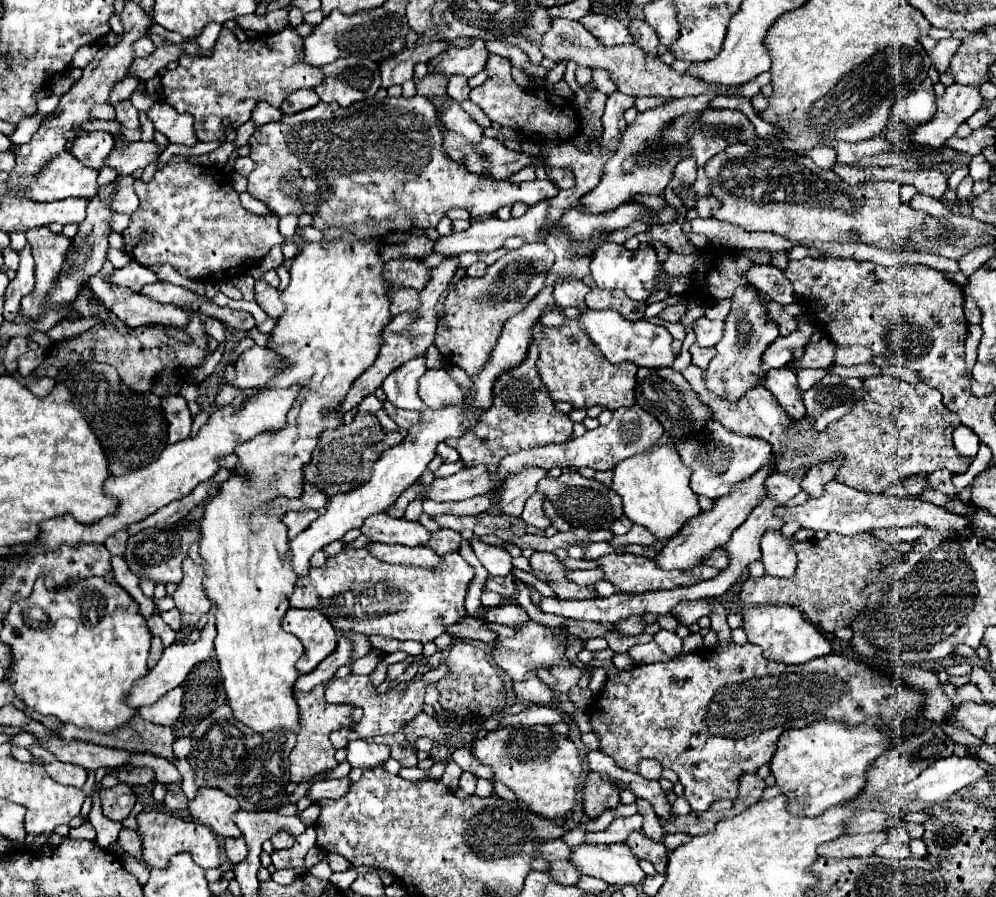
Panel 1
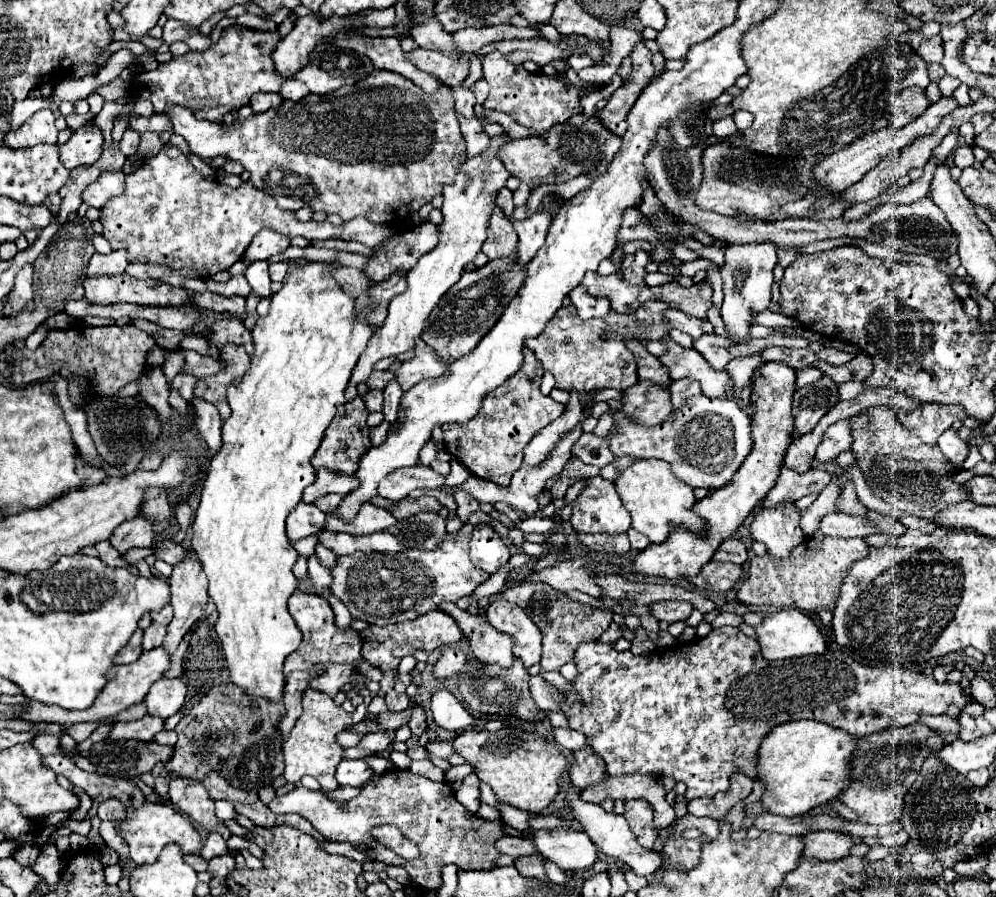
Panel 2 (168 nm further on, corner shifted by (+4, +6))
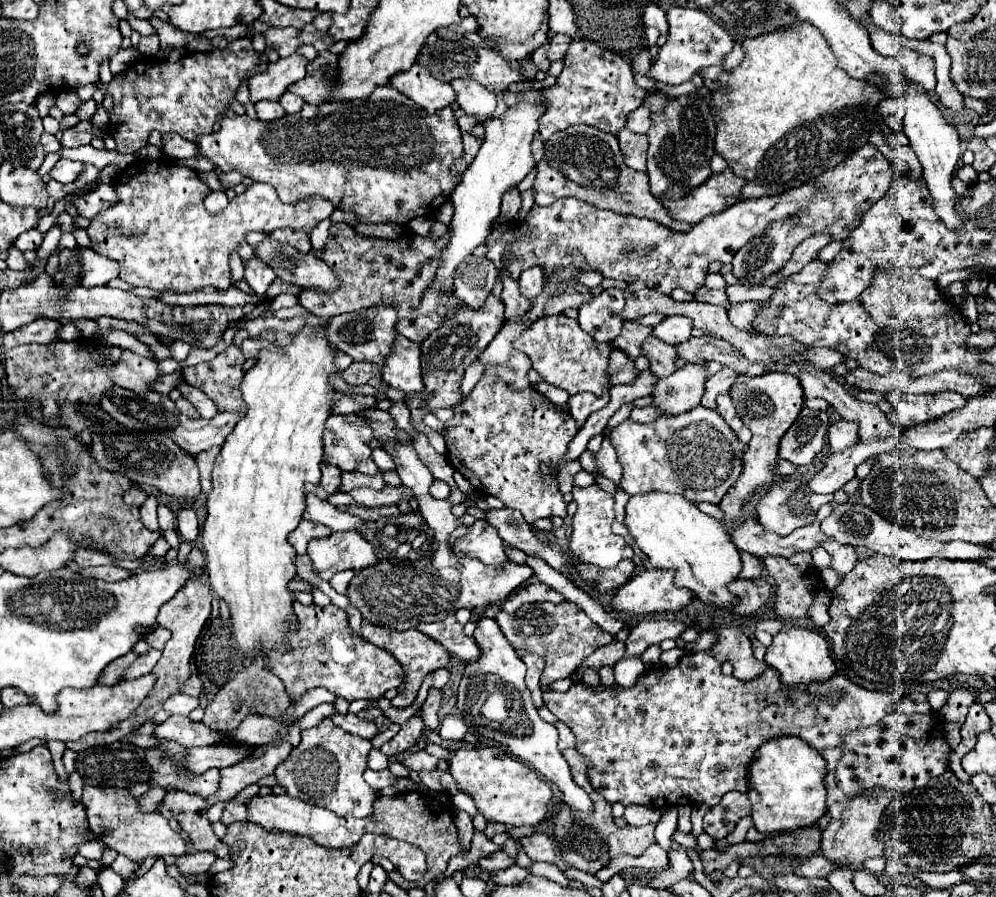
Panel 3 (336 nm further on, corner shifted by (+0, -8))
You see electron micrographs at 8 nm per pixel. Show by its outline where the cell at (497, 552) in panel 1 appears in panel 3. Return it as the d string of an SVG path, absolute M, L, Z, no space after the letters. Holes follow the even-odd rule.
M477 519L473 525L469 525L467 533L453 543L453 551L461 551L463 555L479 559L487 565L499 565L503 559L507 559L503 551L503 539L485 519Z

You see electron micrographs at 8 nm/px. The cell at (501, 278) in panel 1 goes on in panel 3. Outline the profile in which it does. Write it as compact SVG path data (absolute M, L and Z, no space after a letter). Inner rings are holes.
M489 295L485 305L481 309L471 309L463 307L457 309L447 317L447 321L441 323L439 331L431 333L423 343L421 343L421 371L423 371L423 381L425 381L425 391L423 395L409 393L405 397L405 405L409 409L417 407L427 407L427 409L441 409L441 407L451 407L461 401L461 379L465 369L473 363L479 353L485 351L485 347L493 341L495 333L501 329L505 315L503 303L495 297Z

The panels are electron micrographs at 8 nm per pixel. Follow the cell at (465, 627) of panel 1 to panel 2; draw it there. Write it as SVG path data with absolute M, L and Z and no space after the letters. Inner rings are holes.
M435 609L431 613L425 613L423 617L417 617L415 621L403 621L399 625L385 625L385 627L369 625L361 633L361 641L363 641L361 655L383 673L383 679L379 681L379 685L381 685L381 691L387 693L389 689L393 689L393 677L397 673L397 665L399 665L401 657L413 653L415 649L433 651L437 647L453 645L453 643L457 643L461 639L463 639L463 631L459 629L457 621L449 613L445 613L441 609Z

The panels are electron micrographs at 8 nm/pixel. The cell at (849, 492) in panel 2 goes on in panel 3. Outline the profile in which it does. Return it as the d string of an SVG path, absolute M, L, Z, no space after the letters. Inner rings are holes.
M845 503L845 505L835 505L833 513L821 521L821 529L825 535L831 535L835 541L839 543L847 543L847 545L863 545L873 549L875 553L881 555L889 555L889 557L899 557L899 559L929 559L935 555L935 545L941 541L933 541L933 539L923 539L895 523L887 523L879 513L875 513L873 509L861 505L861 503Z

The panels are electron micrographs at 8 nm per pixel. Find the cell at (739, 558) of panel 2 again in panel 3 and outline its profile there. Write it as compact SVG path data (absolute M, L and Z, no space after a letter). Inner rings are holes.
M741 553L741 561L743 561L743 571L739 573L739 579L757 579L765 569L763 561L751 553Z

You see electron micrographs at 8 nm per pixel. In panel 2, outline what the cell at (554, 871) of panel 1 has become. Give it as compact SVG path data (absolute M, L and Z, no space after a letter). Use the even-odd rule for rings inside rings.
M529 855L529 857L519 857L515 861L515 867L519 869L519 873L523 873L523 877L549 881L547 873L545 873L545 861L547 859L541 857L541 855Z

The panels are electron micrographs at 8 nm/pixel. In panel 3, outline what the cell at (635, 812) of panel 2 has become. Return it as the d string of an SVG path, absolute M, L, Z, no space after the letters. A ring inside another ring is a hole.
M591 791L591 801L593 801L593 811L587 815L583 811L577 811L575 807L569 807L567 803L559 805L553 837L555 837L555 843L559 845L561 859L567 865L585 873L597 873L619 853L641 855L649 845L655 843L655 837L653 837L655 825L643 825L643 827L631 825L621 829L615 823L611 823L611 805L607 801L601 801L595 791Z

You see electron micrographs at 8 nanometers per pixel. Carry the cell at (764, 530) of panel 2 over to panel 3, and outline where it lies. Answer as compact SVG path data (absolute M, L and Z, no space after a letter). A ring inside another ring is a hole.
M807 473L807 479L799 479L799 477L791 477L791 479L779 479L777 483L773 483L769 487L769 491L761 497L761 501L757 503L757 515L761 525L777 535L789 535L791 531L795 531L797 527L803 525L811 525L815 521L817 509L823 503L831 503L833 495L821 495L821 493L813 493L807 487L807 481L813 477L813 473Z

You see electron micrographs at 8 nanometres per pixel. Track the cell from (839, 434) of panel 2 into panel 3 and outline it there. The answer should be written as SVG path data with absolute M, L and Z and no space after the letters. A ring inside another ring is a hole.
M839 419L837 423L833 423L831 429L829 429L831 451L843 451L843 449L855 445L859 441L857 427L859 425L855 421L847 421L847 419Z

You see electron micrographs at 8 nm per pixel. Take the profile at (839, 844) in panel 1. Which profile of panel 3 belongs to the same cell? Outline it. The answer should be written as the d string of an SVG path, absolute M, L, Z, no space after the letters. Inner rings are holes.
M811 855L793 873L797 877L827 877L833 869L833 863L823 859L823 855Z

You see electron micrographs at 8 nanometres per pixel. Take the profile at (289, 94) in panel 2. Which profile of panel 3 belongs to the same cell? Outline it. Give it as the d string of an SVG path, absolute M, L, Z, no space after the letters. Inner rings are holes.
M287 91L287 93L283 93L281 95L281 99L279 99L279 103L283 105L283 109L287 111L287 113L295 113L295 111L299 111L299 107L303 107L303 99L299 99L299 95L295 95L295 93L291 93L291 91Z

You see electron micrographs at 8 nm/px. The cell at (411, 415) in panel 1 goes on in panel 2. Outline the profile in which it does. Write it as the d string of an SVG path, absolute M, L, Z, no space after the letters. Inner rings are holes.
M369 391L363 397L363 401L365 401L369 411L381 411L383 409L383 393L381 391Z

